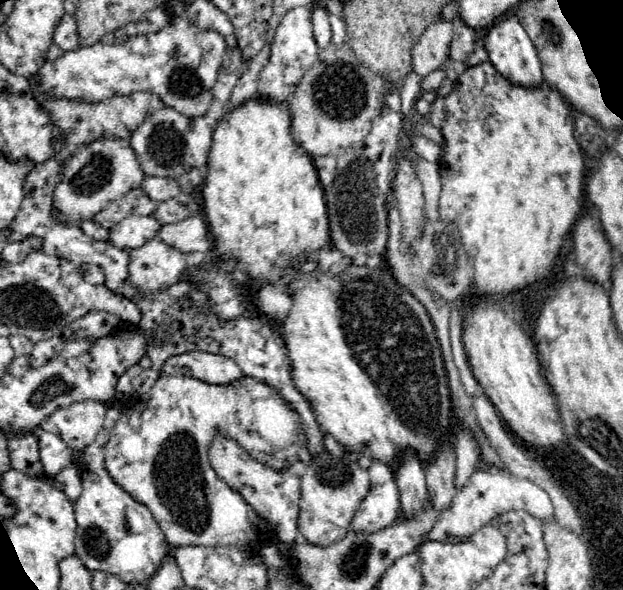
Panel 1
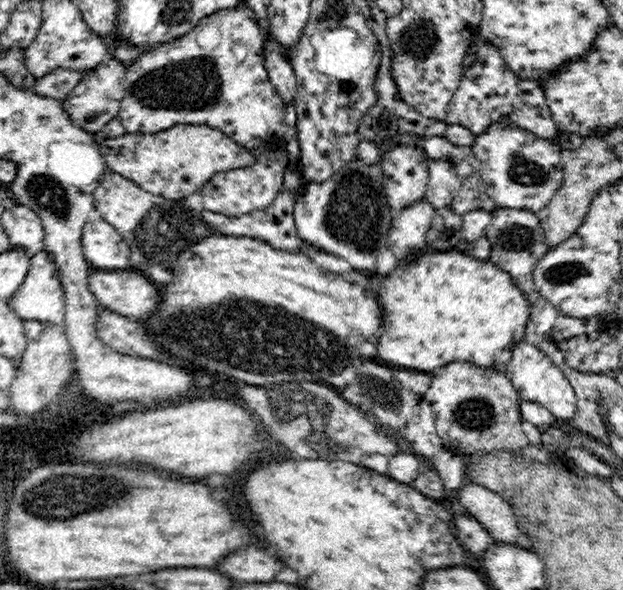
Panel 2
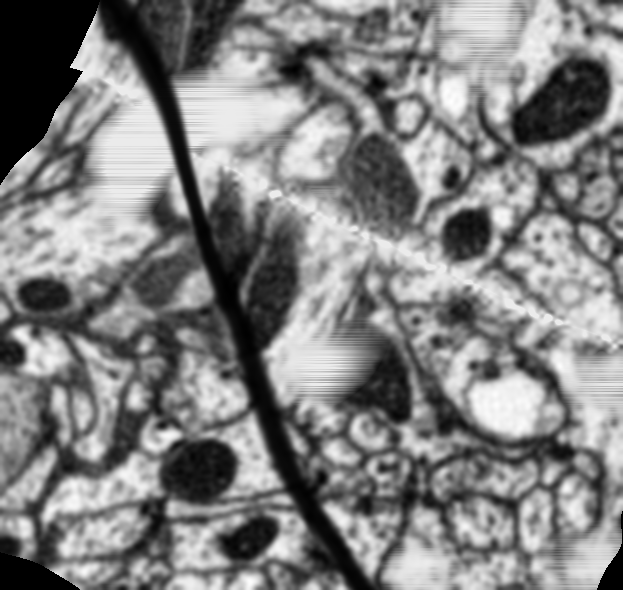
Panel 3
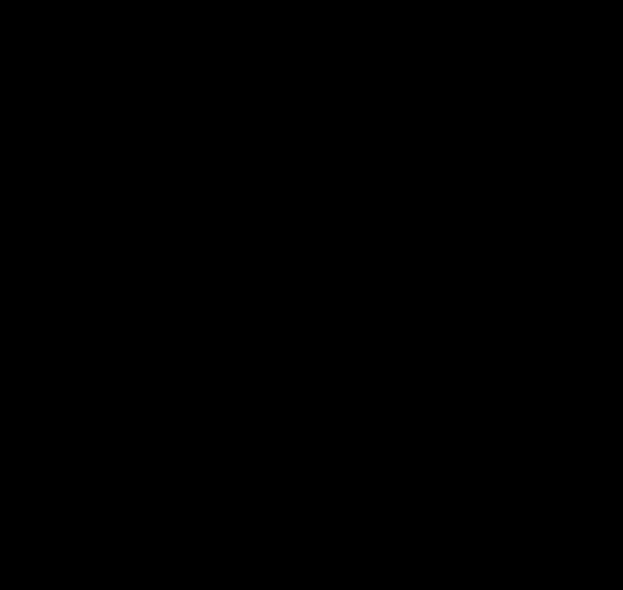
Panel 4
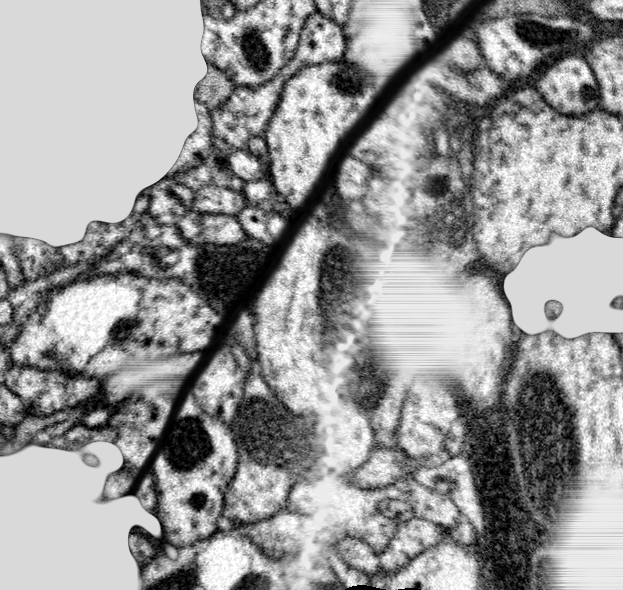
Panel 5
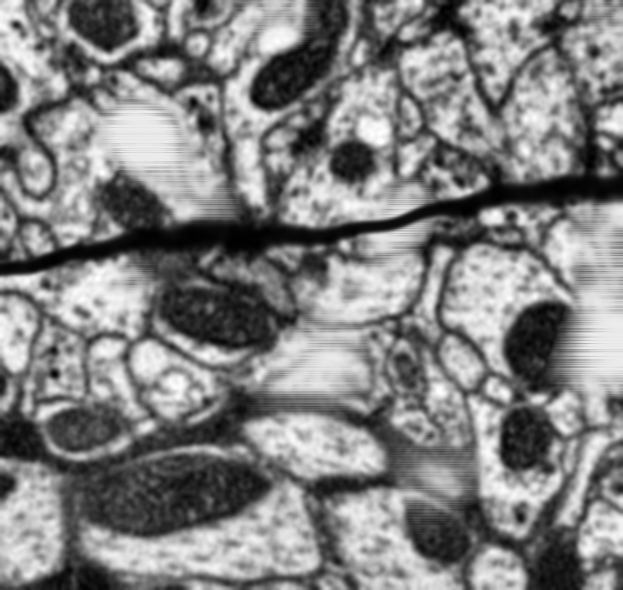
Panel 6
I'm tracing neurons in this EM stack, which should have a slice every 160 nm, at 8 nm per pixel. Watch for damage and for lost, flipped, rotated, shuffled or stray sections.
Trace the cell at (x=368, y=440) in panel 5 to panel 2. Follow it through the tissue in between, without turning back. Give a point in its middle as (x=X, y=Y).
(x=126, y=291)

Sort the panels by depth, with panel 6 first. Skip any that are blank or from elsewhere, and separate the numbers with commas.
6, 3, 5, 2, 1

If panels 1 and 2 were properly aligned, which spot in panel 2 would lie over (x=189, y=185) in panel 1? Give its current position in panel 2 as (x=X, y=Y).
(x=472, y=238)

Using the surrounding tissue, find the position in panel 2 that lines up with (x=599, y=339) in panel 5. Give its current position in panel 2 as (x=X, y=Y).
(x=191, y=555)

